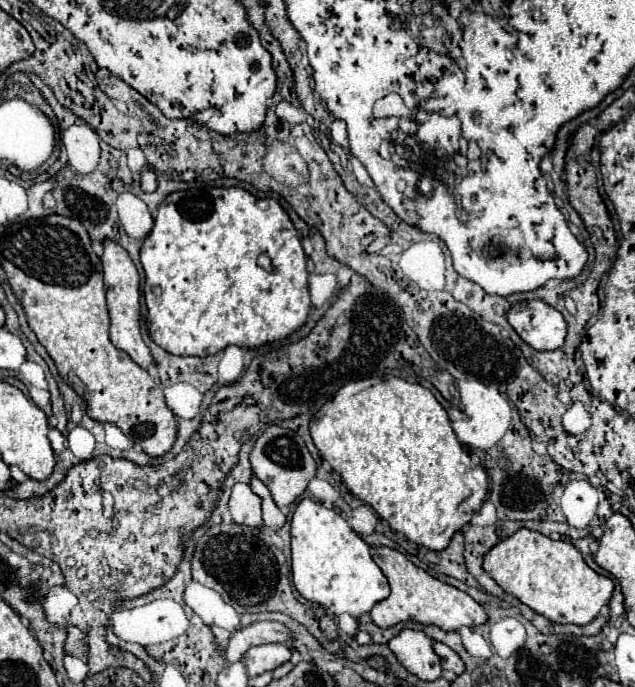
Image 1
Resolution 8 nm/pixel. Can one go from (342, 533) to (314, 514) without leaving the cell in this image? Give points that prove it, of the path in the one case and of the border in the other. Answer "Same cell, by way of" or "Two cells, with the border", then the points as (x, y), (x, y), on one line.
Same cell, by way of (321, 528)

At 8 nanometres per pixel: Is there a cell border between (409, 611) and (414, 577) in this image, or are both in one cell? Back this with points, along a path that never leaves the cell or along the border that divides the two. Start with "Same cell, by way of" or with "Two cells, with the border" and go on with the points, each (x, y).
Same cell, by way of (414, 599)

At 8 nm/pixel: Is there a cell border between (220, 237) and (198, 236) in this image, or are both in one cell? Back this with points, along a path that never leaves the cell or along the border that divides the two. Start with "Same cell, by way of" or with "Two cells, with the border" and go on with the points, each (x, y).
Same cell, by way of (209, 241)

